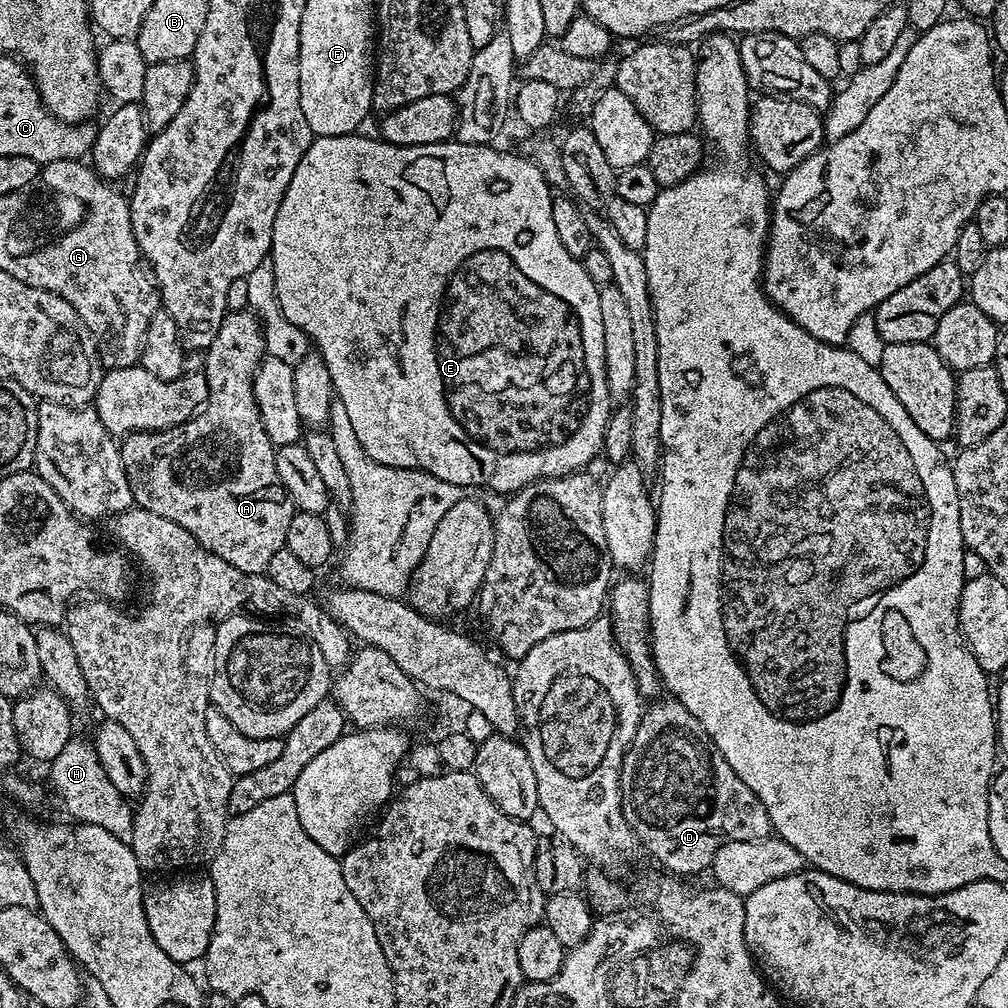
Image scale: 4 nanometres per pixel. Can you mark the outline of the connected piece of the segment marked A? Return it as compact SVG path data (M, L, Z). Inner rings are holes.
M229 311L223 322L218 326L218 334L206 345L208 352L204 356L202 371L208 383L208 398L204 402L204 407L196 415L191 416L184 424L179 424L176 428L166 428L162 432L132 432L119 441L118 447L122 466L126 474L126 481L129 482L130 494L132 495L135 507L150 510L150 514L162 514L162 518L170 518L170 522L178 522L182 530L190 530L194 538L206 550L210 550L218 558L230 562L243 572L253 574L267 573L270 566L270 558L273 554L278 554L278 550L284 547L286 542L286 530L290 530L290 518L294 511L292 499L288 496L287 490L282 486L278 478L278 466L276 465L277 445L266 434L266 428L262 426L262 418L258 410L258 402L254 398L254 378L260 368L260 361L264 359L264 332L260 328L260 321L256 319L251 311L244 312Z

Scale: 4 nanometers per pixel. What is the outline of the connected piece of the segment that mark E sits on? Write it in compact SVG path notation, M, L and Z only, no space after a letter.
M353 134L353 135L351 135L351 136L317 136L317 137L315 137L315 139L313 139L313 141L312 141L312 144L311 144L311 146L310 146L310 147L308 147L308 149L307 149L307 150L306 150L306 154L302 154L302 162L298 162L298 170L294 170L294 178L290 178L290 186L286 186L286 194L285 194L285 195L284 195L284 197L283 197L283 198L282 198L282 206L278 206L278 218L274 218L274 230L273 230L273 231L272 231L272 251L271 251L271 253L270 253L270 259L271 259L271 261L272 261L272 269L273 269L273 270L274 270L274 290L275 290L275 291L276 291L276 297L277 297L277 298L278 298L278 306L282 306L282 314L286 314L286 318L290 318L290 322L294 322L294 326L298 326L298 330L302 330L302 331L303 331L303 332L305 332L305 334L307 334L307 335L308 335L308 338L309 338L309 341L311 341L311 343L312 343L312 344L313 344L313 345L314 345L314 348L315 348L315 351L317 351L317 352L319 352L319 353L320 353L320 357L321 357L321 358L322 358L322 359L323 359L323 360L324 360L324 361L325 361L325 362L326 362L326 370L330 370L330 378L331 378L331 379L332 379L332 391L333 391L333 393L334 393L334 396L335 396L335 399L337 399L337 400L340 400L340 401L341 401L341 402L342 402L342 406L346 406L346 418L347 418L347 419L348 419L348 421L349 421L349 422L350 422L350 426L354 426L354 434L358 434L358 442L362 442L362 450L366 450L366 454L370 454L370 458L374 458L374 462L382 462L382 463L383 463L383 464L385 464L385 465L386 465L386 466L394 466L394 467L395 467L395 468L420 468L420 469L422 469L422 471L423 471L423 472L429 472L429 473L430 473L430 474L434 474L434 478L442 478L442 482L454 482L454 486L462 486L462 487L463 487L463 488L465 488L465 490L468 490L468 489L472 489L472 488L489 488L489 490L490 490L490 491L492 491L492 492L504 492L504 493L503 493L503 494L511 494L511 493L513 493L513 492L519 492L519 491L520 491L520 489L521 489L521 488L524 488L524 487L525 487L525 486L526 486L526 485L527 485L527 484L533 484L533 483L534 483L534 482L535 482L535 481L536 481L536 480L547 480L547 479L549 479L549 478L551 478L551 477L553 477L553 476L568 476L568 475L570 475L570 473L572 473L572 472L579 472L579 471L581 471L581 470L584 470L584 469L587 469L587 468L588 468L588 467L589 467L589 465L588 465L588 463L590 463L590 462L591 462L591 460L592 460L592 459L594 459L594 458L595 458L595 456L596 456L596 455L597 455L597 456L598 456L598 457L599 457L599 456L600 456L600 455L601 455L601 452L602 452L602 449L603 449L603 446L604 446L604 431L605 431L605 430L606 430L606 426L607 426L607 425L608 425L608 417L609 417L609 415L610 415L610 413L611 413L611 412L612 412L612 411L613 411L613 408L614 408L614 401L613 401L613 399L612 399L612 397L611 397L611 396L609 396L609 394L608 394L608 387L607 387L607 386L606 386L606 358L605 358L605 357L604 357L604 343L603 343L603 342L602 342L602 314L601 314L601 313L600 313L600 311L599 311L599 310L598 310L598 294L599 294L599 293L600 293L600 288L599 288L599 287L597 287L597 284L595 284L595 282L594 282L594 281L591 281L591 280L590 280L590 275L589 275L589 274L586 274L586 270L584 270L584 269L583 269L583 266L582 266L582 264L581 264L581 261L580 261L580 260L579 260L579 259L577 259L577 257L575 257L575 256L571 256L571 254L570 254L570 253L569 253L569 252L568 252L568 251L566 251L566 246L562 246L562 242L558 242L558 229L556 229L556 228L555 228L555 227L554 227L554 218L553 218L553 216L552 216L552 215L551 215L551 214L550 214L550 206L551 206L551 205L552 205L552 198L553 198L553 195L554 195L554 192L553 192L553 189L552 189L552 188L551 188L551 187L550 187L550 185L549 185L549 182L548 182L548 180L547 180L547 179L546 179L546 177L545 177L545 176L544 176L544 175L543 175L543 174L542 174L542 170L541 170L541 169L540 169L540 168L539 168L539 166L537 166L537 164L536 164L536 163L534 163L534 161L533 161L533 160L531 160L531 159L530 159L530 158L529 158L529 157L528 157L528 156L527 156L527 155L524 155L524 156L515 156L515 154L514 154L514 153L512 153L512 152L499 152L499 150L498 150L498 149L496 149L496 146L489 146L489 145L487 145L487 144L461 144L461 143L459 143L459 142L445 142L445 143L443 143L443 144L427 144L427 145L426 145L426 146L394 146L394 145L393 145L393 144L388 144L388 143L387 143L387 142L386 142L386 141L384 141L384 140L381 140L381 139L379 139L379 138L373 138L373 140L371 140L371 138L370 138L370 137L368 137L368 136L360 136L360 135L361 135L361 134Z

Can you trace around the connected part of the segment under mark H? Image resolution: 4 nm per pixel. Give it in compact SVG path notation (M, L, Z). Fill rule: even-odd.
M79 738L66 742L62 754L47 765L48 780L60 799L60 804L69 812L73 821L81 824L102 826L102 830L110 830L110 834L121 838L132 835L132 818L134 808L131 803L106 778L106 770L102 770L102 762L98 762L98 754L92 749L91 743Z

